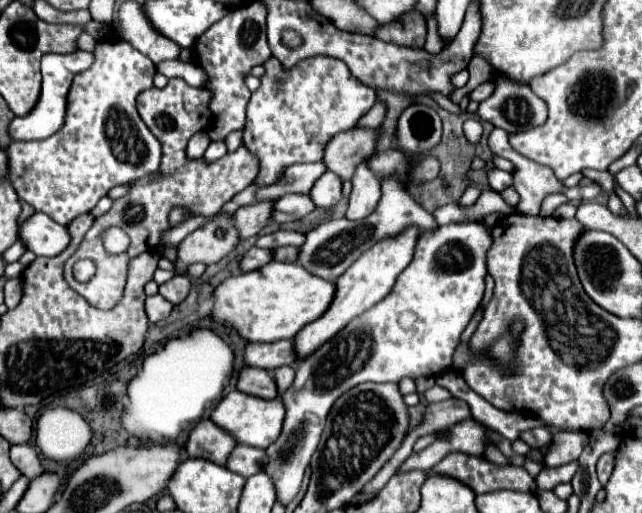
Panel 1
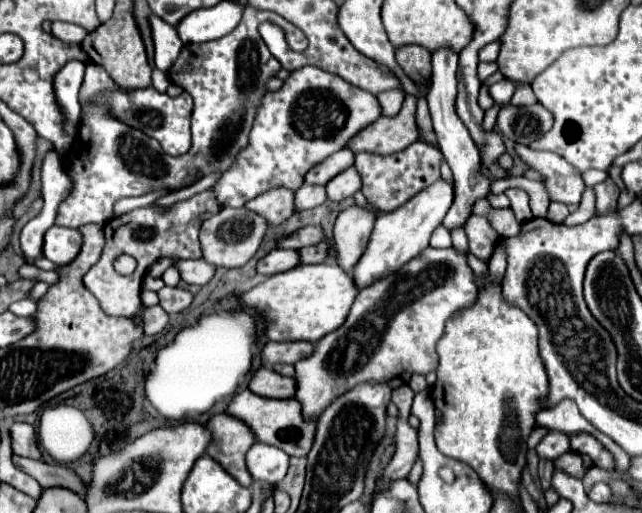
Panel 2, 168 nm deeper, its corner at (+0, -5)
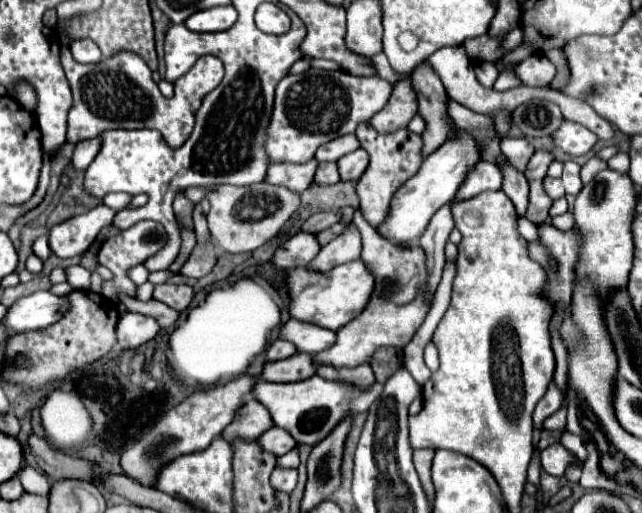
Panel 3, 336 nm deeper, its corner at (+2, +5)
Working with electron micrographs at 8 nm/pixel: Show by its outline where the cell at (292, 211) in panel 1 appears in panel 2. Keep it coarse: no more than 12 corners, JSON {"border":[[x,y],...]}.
{"border":[[303,185],[295,207],[311,209],[327,201],[323,185]]}

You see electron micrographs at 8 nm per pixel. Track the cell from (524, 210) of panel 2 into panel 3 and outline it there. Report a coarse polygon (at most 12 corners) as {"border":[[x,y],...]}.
{"border":[[535,151],[525,169],[527,181],[543,179],[551,153]]}

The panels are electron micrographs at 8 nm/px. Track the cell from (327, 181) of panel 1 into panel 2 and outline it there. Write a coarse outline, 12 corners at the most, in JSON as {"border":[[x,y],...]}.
{"border":[[355,167],[341,171],[325,187],[331,201],[341,201],[361,189]]}

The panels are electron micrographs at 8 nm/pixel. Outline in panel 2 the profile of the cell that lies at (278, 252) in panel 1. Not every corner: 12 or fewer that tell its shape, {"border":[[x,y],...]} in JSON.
{"border":[[329,239],[299,249],[301,263],[325,263]]}

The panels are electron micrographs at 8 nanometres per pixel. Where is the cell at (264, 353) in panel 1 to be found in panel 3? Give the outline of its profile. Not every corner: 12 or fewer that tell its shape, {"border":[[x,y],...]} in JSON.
{"border":[[289,319],[279,339],[315,355],[335,343],[335,333]]}

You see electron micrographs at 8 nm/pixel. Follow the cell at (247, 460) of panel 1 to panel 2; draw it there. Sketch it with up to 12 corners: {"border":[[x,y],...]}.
{"border":[[255,443],[247,467],[255,481],[279,483],[289,455],[279,447]]}

